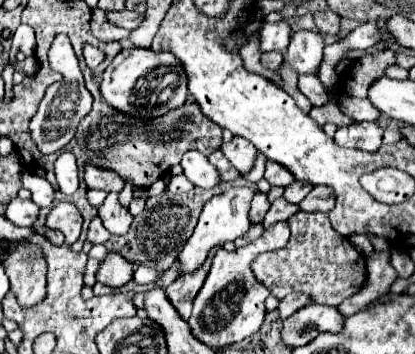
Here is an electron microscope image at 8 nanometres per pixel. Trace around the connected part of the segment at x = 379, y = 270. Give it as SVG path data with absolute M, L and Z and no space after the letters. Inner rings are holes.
M373 251L366 256L366 267L368 269L368 283L362 287L354 297L346 299L338 305L338 311L348 317L356 311L364 309L372 301L376 301L380 295L386 295L396 281L396 271L390 263L391 251Z

